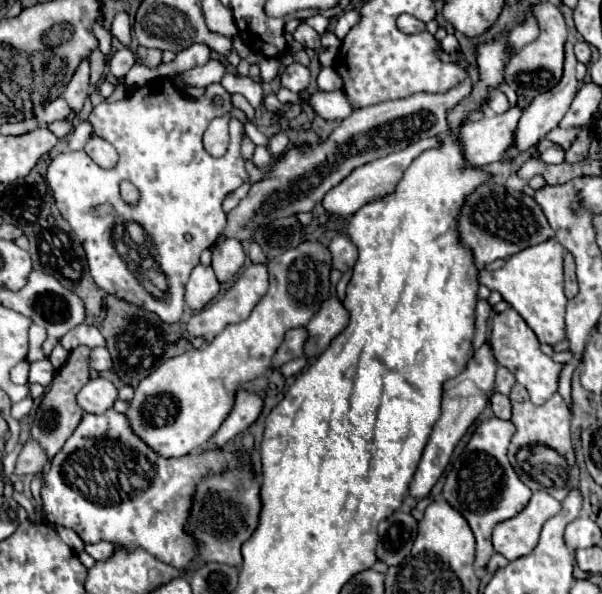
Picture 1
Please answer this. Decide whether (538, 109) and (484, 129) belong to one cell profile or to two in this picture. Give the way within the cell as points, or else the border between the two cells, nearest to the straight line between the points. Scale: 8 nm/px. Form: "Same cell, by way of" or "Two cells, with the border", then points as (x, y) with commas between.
Two cells, with the border (503, 161), (508, 149), (511, 149), (512, 145), (514, 145), (514, 137), (518, 123), (523, 115), (524, 105)

